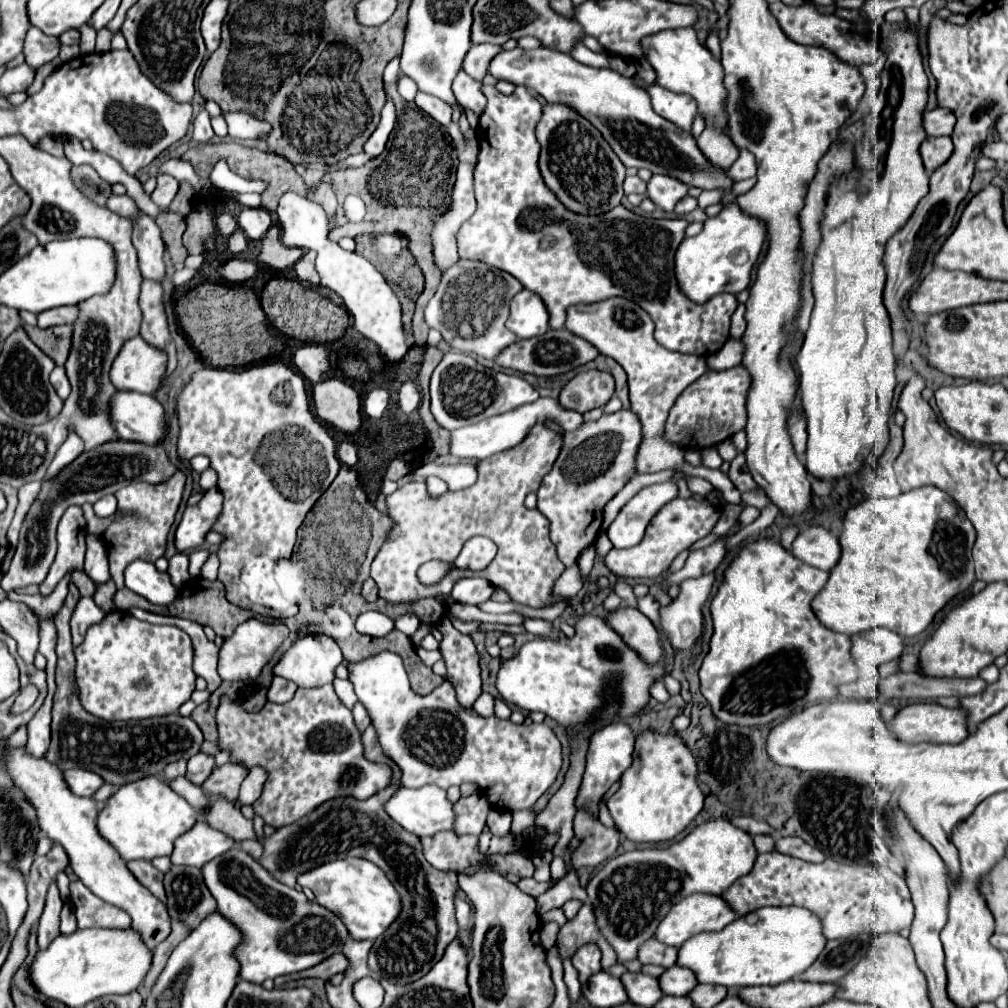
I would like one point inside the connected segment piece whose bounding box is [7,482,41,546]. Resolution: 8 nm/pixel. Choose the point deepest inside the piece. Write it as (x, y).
(28, 493)

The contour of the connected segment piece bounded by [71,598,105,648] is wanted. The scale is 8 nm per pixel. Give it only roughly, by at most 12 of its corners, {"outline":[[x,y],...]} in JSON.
{"outline":[[81,598],[71,616],[75,648],[83,642],[87,628],[101,622],[105,612],[93,598]]}

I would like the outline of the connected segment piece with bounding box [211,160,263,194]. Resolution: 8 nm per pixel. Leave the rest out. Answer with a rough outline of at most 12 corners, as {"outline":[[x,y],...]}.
{"outline":[[225,160],[217,162],[211,182],[229,192],[257,192],[251,180],[229,172]]}

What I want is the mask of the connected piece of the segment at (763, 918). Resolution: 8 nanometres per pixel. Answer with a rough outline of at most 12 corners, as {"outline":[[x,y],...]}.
{"outline":[[767,906],[703,932],[699,984],[775,986],[825,948],[819,918]]}

